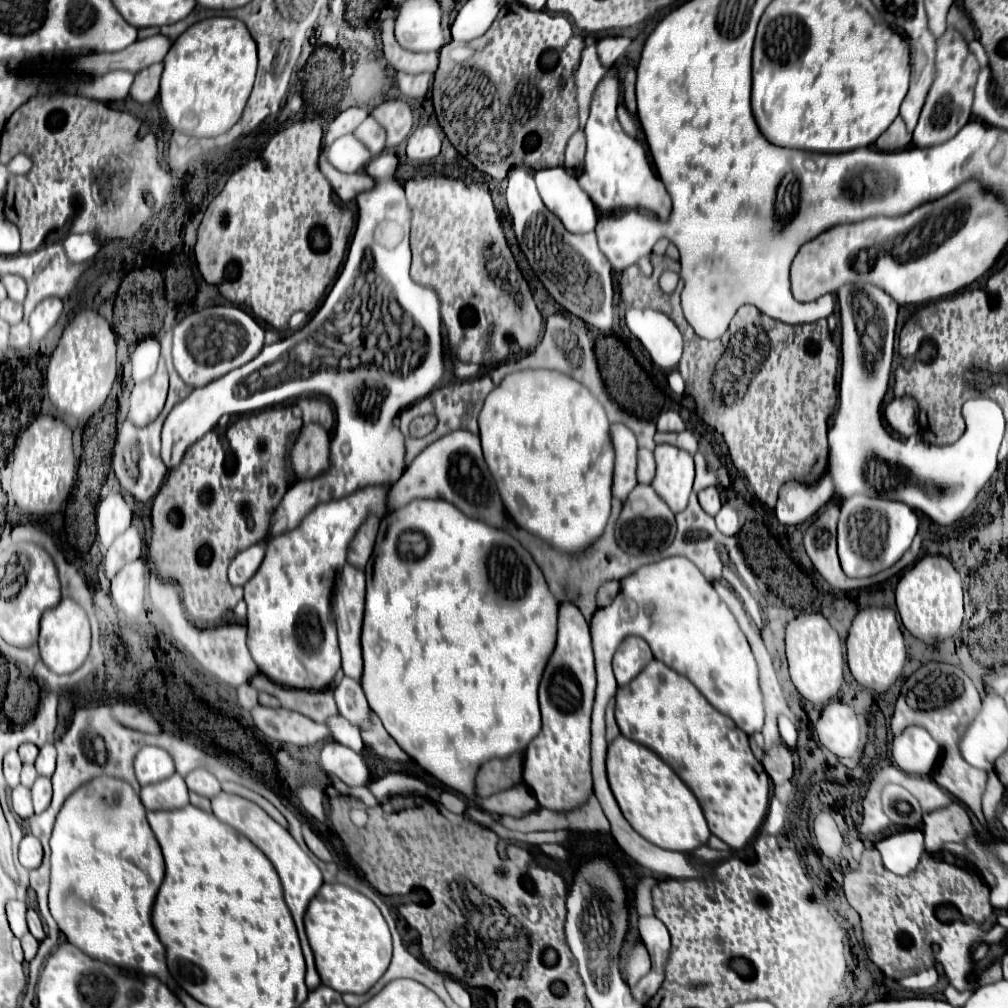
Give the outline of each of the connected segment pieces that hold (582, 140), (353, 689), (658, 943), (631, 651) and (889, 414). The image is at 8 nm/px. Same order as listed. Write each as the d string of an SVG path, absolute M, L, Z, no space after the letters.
M583 130L574 134L567 144L564 168L570 172L578 170L584 161L586 152L586 138Z
M343 676L343 680L333 688L333 694L339 712L363 730L369 724L369 704L361 686L353 678Z
M655 916L639 918L639 934L645 948L661 948L661 954L655 954L659 958L653 958L653 964L655 964L653 968L661 968L661 960L667 960L671 950L671 936L665 924Z
M629 636L619 646L619 650L615 652L615 658L613 658L613 672L615 672L617 684L619 686L629 684L641 672L641 668L645 668L645 664L649 664L649 660L653 660L649 644L643 638Z
M911 396L895 398L885 408L885 418L891 424L893 430L897 430L901 436L911 436L919 430L917 422L917 400Z

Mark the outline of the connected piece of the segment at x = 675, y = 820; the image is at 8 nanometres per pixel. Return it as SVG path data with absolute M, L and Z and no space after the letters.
M617 736L607 750L607 778L625 820L645 840L659 848L681 852L693 852L707 844L711 832L697 798L653 750Z

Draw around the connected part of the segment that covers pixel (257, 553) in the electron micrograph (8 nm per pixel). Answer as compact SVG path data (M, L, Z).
M257 542L247 550L239 552L229 566L229 582L233 586L243 586L257 572L257 568L263 562L263 556L265 556L265 542Z

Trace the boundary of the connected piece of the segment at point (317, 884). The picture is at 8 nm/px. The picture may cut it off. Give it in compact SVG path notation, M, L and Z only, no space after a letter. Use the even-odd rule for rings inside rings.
M221 792L219 796L215 796L211 800L213 804L213 814L233 826L237 832L241 832L243 836L247 836L275 866L279 878L281 878L281 884L283 884L283 892L285 892L285 902L293 914L293 920L297 924L297 930L299 930L299 938L301 938L301 948L303 948L303 954L305 954L305 960L307 960L307 988L313 990L321 984L321 978L319 978L319 972L315 968L315 960L313 960L313 952L311 952L311 946L307 942L307 936L305 936L305 928L303 928L303 916L305 916L305 910L311 902L311 898L317 894L317 890L321 888L323 884L323 876L321 876L321 870L317 868L317 864L309 858L309 854L305 854L301 850L301 846L295 842L295 838L283 828L279 826L269 814L265 814L255 802L247 800L247 798L241 798L237 794L227 794L227 792Z

